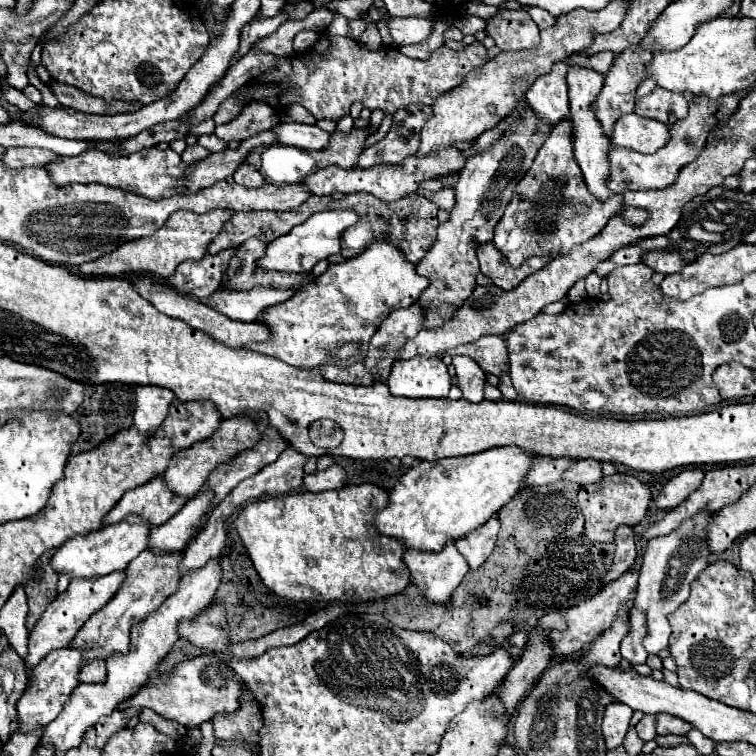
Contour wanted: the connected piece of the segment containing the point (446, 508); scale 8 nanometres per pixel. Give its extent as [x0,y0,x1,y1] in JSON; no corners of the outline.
[375,447,537,551]

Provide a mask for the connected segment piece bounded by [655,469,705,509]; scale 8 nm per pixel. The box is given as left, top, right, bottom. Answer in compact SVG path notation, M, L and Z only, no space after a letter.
M685 469L679 475L671 477L667 485L661 489L659 497L655 499L657 509L675 509L679 503L683 503L699 485L703 483L705 471L701 469Z

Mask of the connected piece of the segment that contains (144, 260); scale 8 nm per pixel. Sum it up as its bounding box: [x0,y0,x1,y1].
[79,211,231,277]

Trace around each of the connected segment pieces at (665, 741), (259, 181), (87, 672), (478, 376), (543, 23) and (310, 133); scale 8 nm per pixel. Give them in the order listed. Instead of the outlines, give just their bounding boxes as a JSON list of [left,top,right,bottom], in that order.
[[655,735,689,748],[233,163,265,187],[79,659,105,683],[453,355,485,403],[527,7,555,29],[271,123,329,151]]

